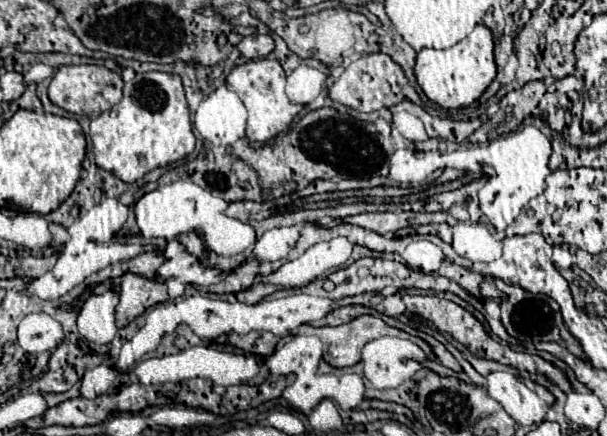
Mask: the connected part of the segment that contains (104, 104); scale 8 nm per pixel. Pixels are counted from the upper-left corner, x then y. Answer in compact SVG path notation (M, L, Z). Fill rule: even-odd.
M60 66L48 86L48 98L58 108L64 108L70 114L88 116L92 120L120 102L122 86L122 78L104 66Z

